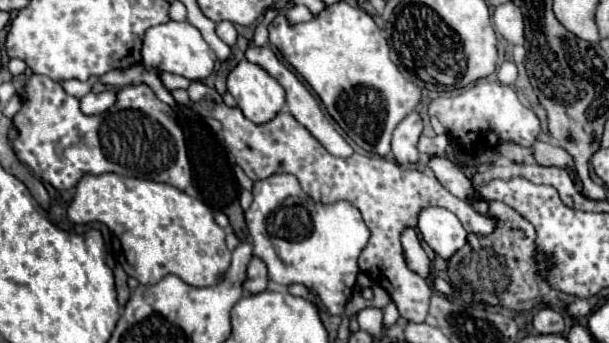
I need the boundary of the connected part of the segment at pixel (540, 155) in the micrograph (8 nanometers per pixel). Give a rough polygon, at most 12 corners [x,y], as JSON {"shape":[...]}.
{"shape":[[541,140],[533,142],[533,158],[539,166],[569,170],[577,188],[573,158],[565,150]]}

